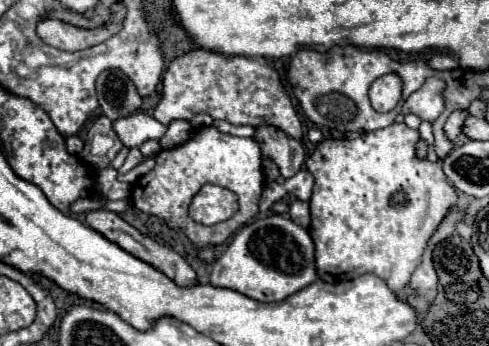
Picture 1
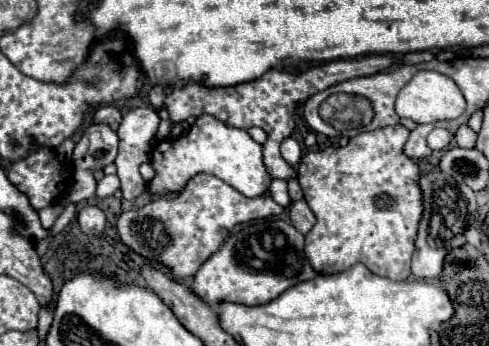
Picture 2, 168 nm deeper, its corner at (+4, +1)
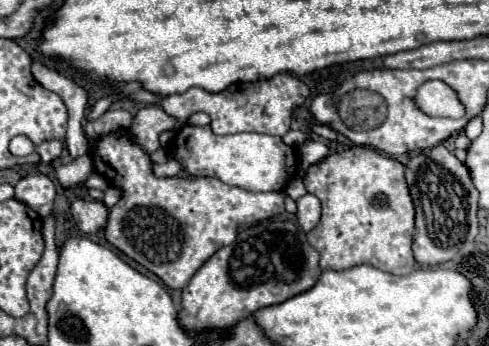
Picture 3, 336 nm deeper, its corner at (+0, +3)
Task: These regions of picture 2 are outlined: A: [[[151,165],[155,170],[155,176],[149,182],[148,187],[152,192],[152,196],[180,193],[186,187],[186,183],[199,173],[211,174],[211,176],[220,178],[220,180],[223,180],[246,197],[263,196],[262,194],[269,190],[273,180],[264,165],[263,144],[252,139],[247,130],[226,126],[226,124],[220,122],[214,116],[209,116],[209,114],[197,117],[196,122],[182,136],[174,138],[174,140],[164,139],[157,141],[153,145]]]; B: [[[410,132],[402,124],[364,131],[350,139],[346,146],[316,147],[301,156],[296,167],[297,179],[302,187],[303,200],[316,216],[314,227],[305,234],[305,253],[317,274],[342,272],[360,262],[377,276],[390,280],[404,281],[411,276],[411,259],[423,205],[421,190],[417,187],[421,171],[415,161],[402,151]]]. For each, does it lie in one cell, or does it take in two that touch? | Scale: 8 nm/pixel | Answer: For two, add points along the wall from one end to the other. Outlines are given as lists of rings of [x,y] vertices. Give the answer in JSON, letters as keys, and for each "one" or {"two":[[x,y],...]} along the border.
{"A":"one","B":"one"}

